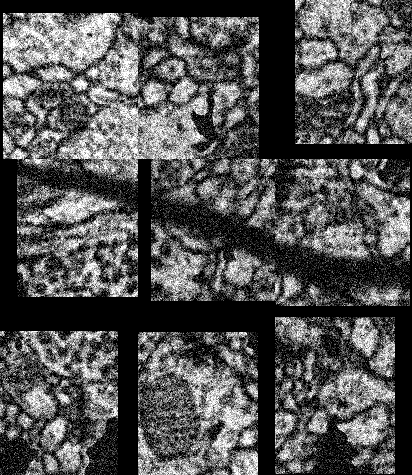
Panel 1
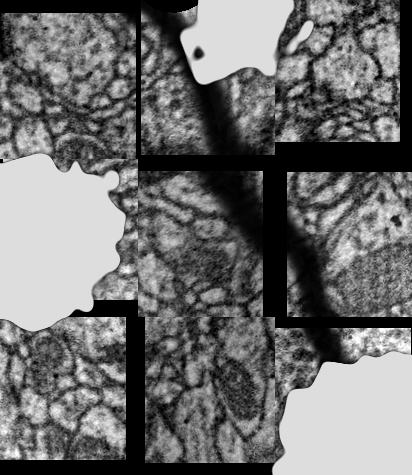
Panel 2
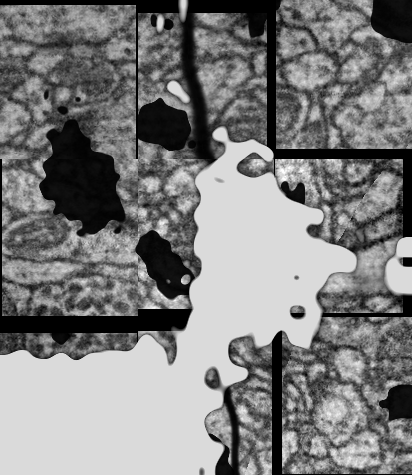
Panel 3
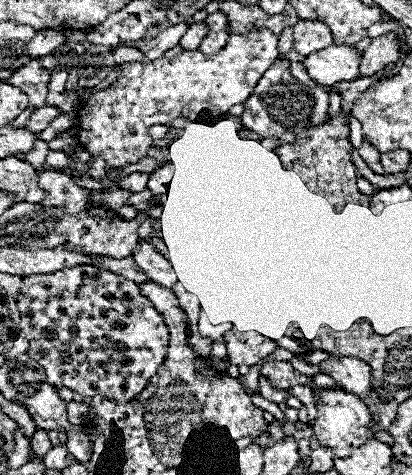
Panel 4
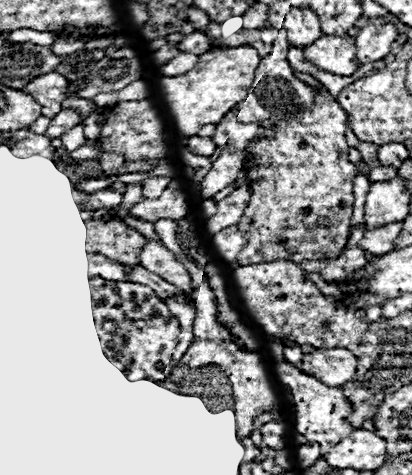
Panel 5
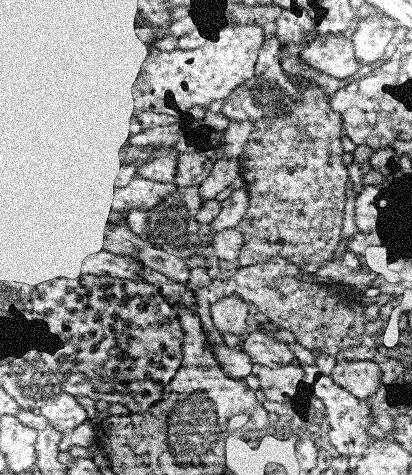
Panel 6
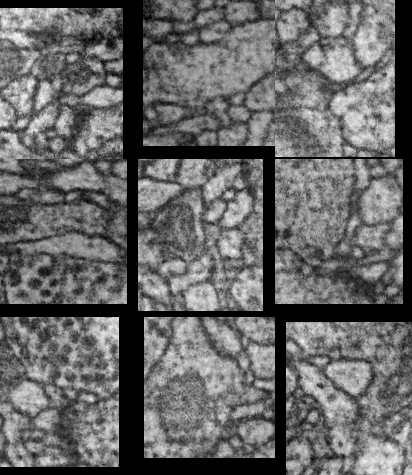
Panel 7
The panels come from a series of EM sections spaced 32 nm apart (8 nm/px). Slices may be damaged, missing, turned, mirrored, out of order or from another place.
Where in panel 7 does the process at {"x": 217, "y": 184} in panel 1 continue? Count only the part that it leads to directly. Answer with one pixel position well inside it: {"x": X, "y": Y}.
{"x": 195, "y": 171}

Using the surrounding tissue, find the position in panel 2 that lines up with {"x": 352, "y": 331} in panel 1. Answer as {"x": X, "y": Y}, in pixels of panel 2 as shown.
{"x": 287, "y": 78}

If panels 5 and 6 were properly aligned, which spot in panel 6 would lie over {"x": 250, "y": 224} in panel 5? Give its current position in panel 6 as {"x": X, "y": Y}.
{"x": 249, "y": 225}

